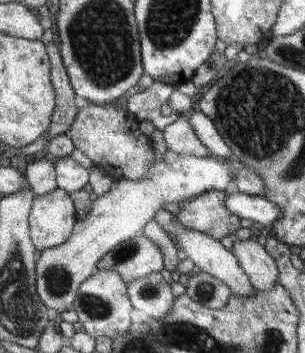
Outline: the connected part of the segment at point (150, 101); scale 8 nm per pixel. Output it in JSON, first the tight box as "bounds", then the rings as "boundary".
{"bounds":[124,82,181,131],"boundary":[[[153,82],[151,87],[140,93],[129,96],[124,108],[138,122],[146,120],[155,126],[155,130],[163,131],[167,126],[181,123],[181,118],[177,118],[173,112],[168,116],[161,116],[160,108],[168,103],[169,96],[173,91],[173,86],[159,82]]]}

